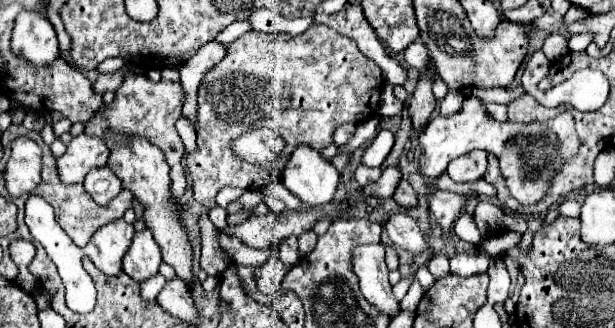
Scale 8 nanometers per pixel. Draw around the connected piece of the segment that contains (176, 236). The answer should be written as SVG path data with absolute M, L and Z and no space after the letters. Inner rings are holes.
M110 134L106 142L108 142L108 148L112 148L108 168L112 168L112 172L122 180L124 188L130 190L136 196L136 200L144 206L144 224L146 228L152 230L162 250L162 260L174 266L176 276L184 280L190 290L192 276L194 276L192 274L192 244L188 240L188 230L178 216L178 204L170 194L172 180L170 180L170 168L164 160L164 154L160 152L160 148L152 146L144 138L120 138L118 134Z

